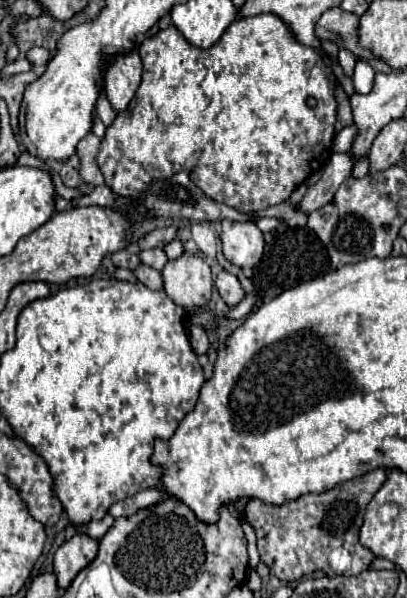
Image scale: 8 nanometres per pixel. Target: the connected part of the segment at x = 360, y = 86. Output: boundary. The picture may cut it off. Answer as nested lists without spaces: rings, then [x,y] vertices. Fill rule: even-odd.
[[[357,60],[355,74],[353,74],[355,92],[357,94],[369,94],[373,88],[373,80],[375,80],[375,70],[365,60]]]

